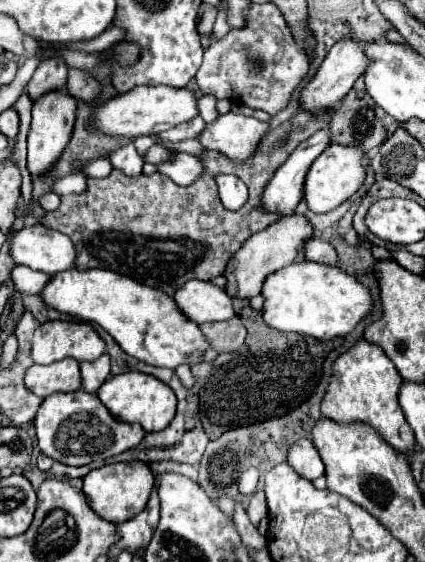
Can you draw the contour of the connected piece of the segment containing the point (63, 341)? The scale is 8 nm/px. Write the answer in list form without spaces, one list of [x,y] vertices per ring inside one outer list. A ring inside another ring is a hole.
[[[52,320],[36,328],[32,338],[32,358],[36,364],[50,364],[64,358],[94,362],[104,354],[104,340],[86,322]]]

